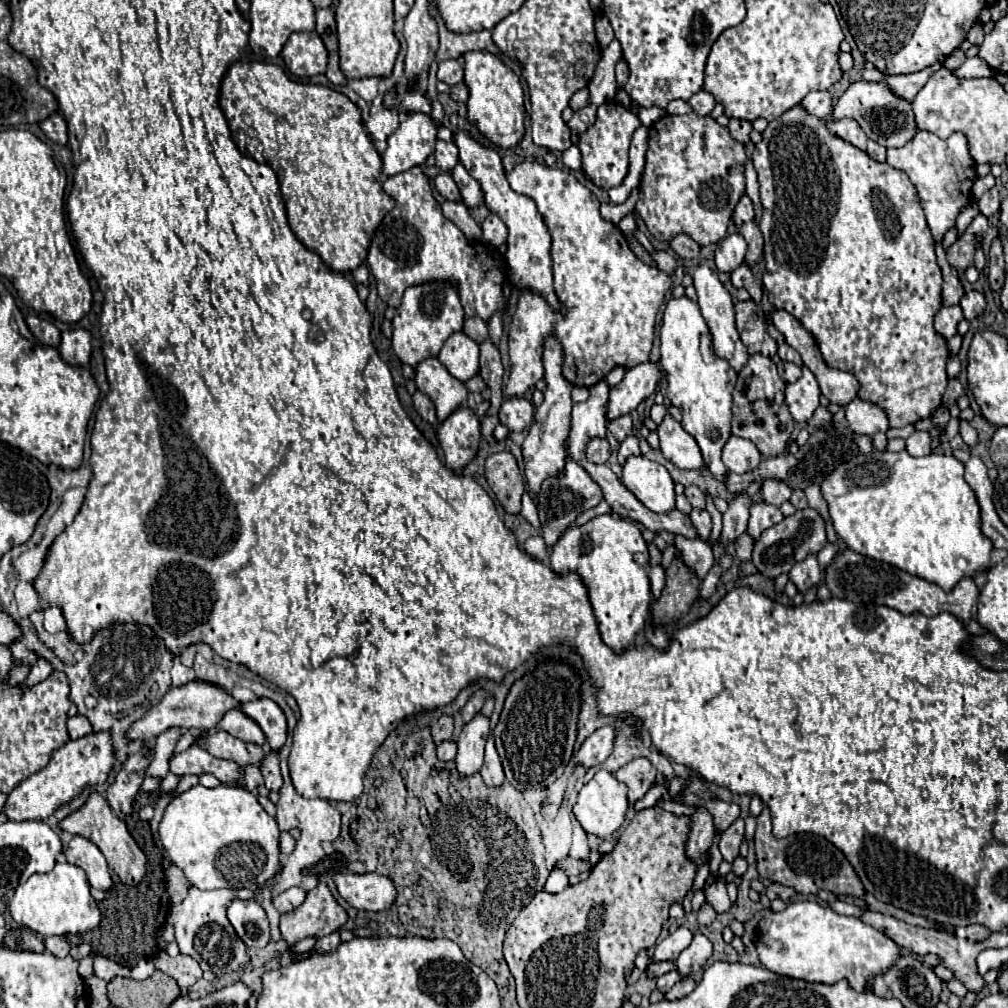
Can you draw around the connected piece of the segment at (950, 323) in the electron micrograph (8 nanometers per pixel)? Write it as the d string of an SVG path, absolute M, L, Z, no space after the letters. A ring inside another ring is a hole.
M941 307L939 313L935 315L935 331L949 339L957 333L957 323L963 319L963 313L961 313L961 307Z

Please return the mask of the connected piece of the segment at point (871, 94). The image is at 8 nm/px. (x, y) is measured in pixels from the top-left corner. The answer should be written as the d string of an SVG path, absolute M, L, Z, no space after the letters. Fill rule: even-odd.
M867 81L851 83L851 87L841 95L837 105L833 107L831 117L833 119L843 119L843 117L855 119L863 127L867 137L874 141L876 133L873 129L881 129L877 136L877 142L879 141L885 147L903 147L917 131L915 119L911 113L911 103L895 97L883 81L881 83L867 83ZM875 117L881 117L881 119L875 119ZM877 121L881 121L881 123L877 123Z

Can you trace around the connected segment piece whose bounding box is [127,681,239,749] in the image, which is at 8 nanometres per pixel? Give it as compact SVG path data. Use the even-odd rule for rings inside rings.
M187 681L183 685L171 685L169 691L163 695L163 699L153 705L141 719L137 719L129 729L127 729L127 739L129 741L139 741L143 745L143 749L149 749L149 741L153 737L157 737L159 733L163 733L165 729L179 725L183 729L197 729L201 733L207 733L215 727L215 721L219 721L219 717L229 711L239 707L239 701L235 701L229 693L225 693L221 687L217 685L207 685L203 681Z

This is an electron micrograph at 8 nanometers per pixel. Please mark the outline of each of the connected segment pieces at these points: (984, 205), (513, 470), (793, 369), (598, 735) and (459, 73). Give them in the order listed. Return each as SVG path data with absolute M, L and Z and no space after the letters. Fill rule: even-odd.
M997 187L989 189L981 199L977 199L977 207L979 207L979 213L985 215L985 217L991 217L999 211L999 191Z
M509 451L495 453L487 459L485 479L507 513L521 511L521 495L525 491L525 479L517 465L517 459Z
M779 363L779 375L787 381L787 383L795 383L801 377L801 367L793 365L793 363Z
M613 727L597 729L591 737L587 737L583 741L579 751L575 753L575 763L583 765L587 769L589 767L597 767L599 763L603 763L611 755L613 737L615 737L615 729Z
M447 59L439 63L439 71L437 71L437 79L445 81L447 85L455 85L459 81L463 81L463 67L459 61L455 59Z

